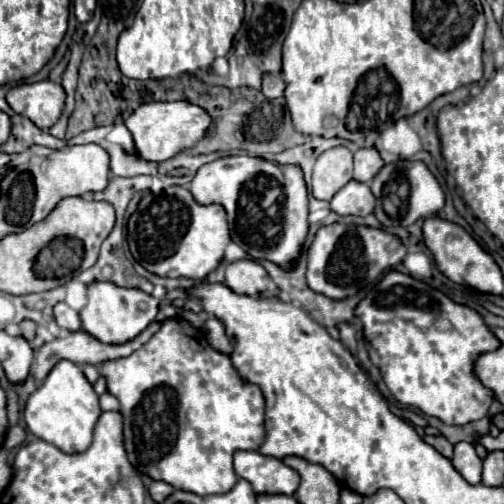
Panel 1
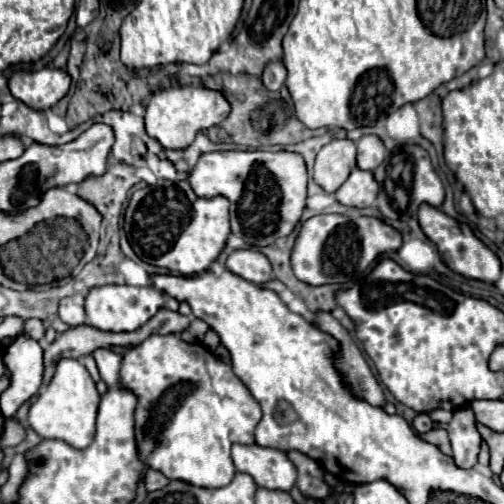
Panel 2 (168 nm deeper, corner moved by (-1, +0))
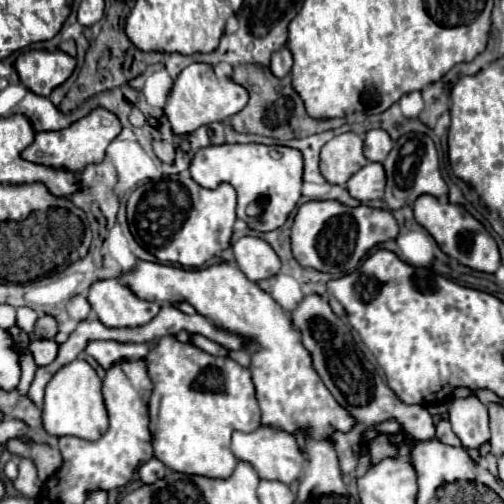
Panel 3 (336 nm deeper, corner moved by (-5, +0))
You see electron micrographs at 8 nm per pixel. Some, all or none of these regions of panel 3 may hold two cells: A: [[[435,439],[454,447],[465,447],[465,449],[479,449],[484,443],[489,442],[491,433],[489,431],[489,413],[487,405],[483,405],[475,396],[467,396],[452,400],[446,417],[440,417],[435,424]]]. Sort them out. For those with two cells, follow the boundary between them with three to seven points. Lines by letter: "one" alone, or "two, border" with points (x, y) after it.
A: two, border (447, 417), (451, 429), (461, 445)

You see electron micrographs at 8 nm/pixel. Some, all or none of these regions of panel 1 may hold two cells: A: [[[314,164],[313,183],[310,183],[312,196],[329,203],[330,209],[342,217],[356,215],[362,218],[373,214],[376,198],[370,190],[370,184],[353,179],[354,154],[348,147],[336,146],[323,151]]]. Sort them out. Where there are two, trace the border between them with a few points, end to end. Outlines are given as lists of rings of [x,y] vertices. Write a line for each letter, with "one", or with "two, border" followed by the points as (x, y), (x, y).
A: two, border (352, 179), (339, 190), (329, 202)

